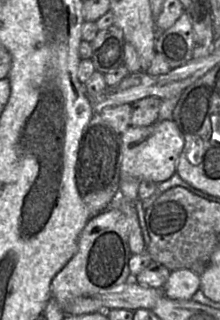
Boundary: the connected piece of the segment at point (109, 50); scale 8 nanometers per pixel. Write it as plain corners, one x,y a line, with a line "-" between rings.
115,24
99,30
91,42
95,70
105,74
124,65
125,44
123,31

